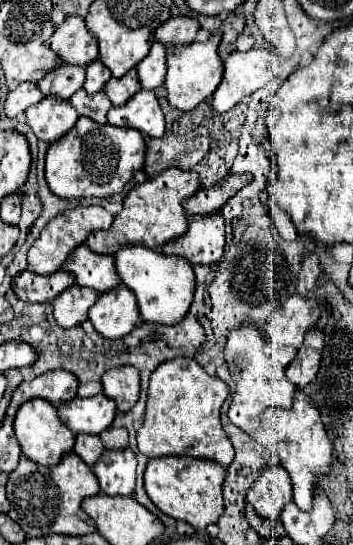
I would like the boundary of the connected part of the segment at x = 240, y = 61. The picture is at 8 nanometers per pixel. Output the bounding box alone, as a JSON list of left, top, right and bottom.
[211,48,273,112]

